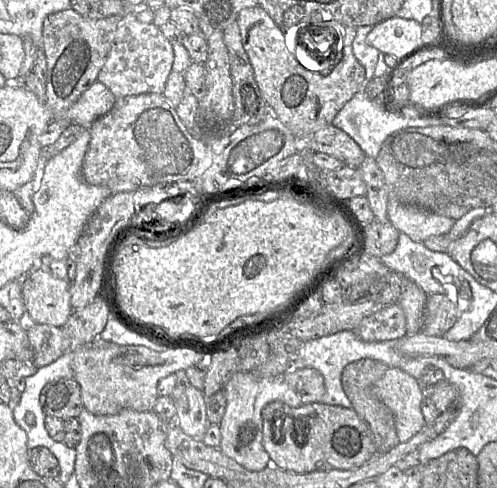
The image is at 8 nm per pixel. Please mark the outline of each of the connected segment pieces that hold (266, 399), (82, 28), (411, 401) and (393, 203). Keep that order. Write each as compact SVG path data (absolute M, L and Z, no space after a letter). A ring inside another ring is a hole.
M238 371L224 386L226 397L225 414L219 423L221 442L218 449L227 457L249 471L261 471L271 465L269 454L262 443L262 410L273 401L281 401L296 408L302 404L300 398L282 378L262 378L253 371Z
M72 8L48 15L42 25L41 51L46 59L45 87L47 107L52 121L66 121L66 112L81 94L97 82L104 66L109 48L123 15L120 13L105 18L82 16Z
M388 367L383 377L373 386L373 396L393 413L400 442L409 440L425 427L421 402L425 386L397 367Z
M397 199L388 201L388 219L400 233L408 235L415 242L424 242L431 236L446 235L455 222Z

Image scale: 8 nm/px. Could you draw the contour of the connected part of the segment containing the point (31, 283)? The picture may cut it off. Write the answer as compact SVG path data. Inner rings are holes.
M34 267L22 279L22 300L29 324L62 327L73 312L70 283Z

